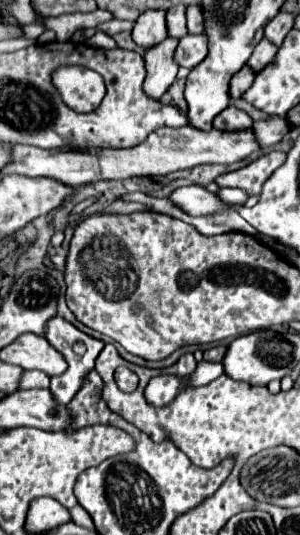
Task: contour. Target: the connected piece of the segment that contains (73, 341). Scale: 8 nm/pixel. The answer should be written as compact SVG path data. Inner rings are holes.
M54 317L50 323L48 323L48 329L46 329L46 339L54 345L56 351L60 351L68 363L68 369L64 375L60 377L54 377L52 383L50 383L50 391L52 391L52 397L56 397L56 401L60 401L60 405L66 405L70 403L70 399L76 395L76 391L80 389L84 377L88 375L90 369L94 369L94 361L96 357L100 355L102 347L104 347L104 341L100 339L94 339L90 335L86 335L84 331L80 331L78 327L74 327L70 321L66 321L64 317Z

